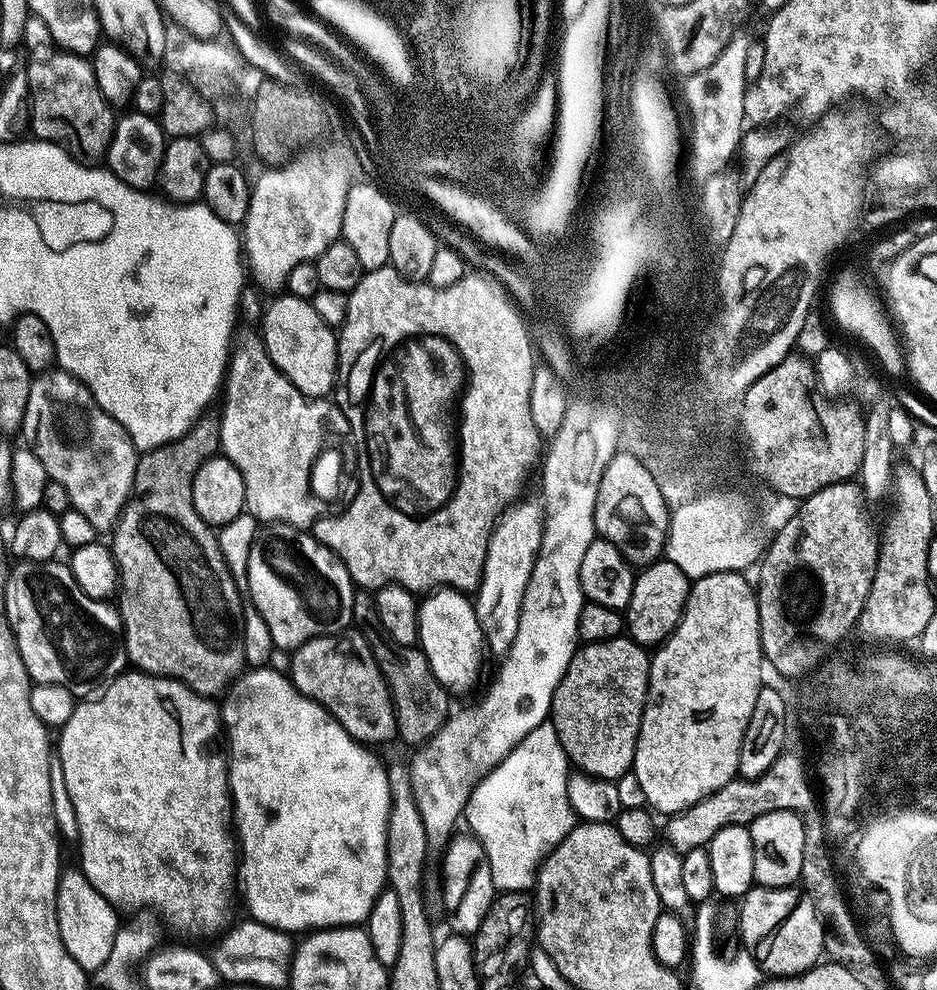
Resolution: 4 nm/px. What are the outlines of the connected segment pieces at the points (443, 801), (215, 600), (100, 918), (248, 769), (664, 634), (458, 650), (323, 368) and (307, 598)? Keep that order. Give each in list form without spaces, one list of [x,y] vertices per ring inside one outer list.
[[[560,436],[560,440],[549,439],[542,456],[544,473],[540,484],[544,487],[542,499],[543,532],[541,534],[540,552],[532,566],[530,580],[524,590],[522,608],[518,618],[518,630],[508,653],[499,661],[500,669],[496,672],[496,681],[488,688],[488,693],[480,700],[477,708],[464,708],[453,715],[428,743],[415,749],[416,757],[410,763],[412,793],[422,814],[422,826],[426,826],[426,842],[429,853],[440,854],[446,848],[449,837],[456,827],[456,819],[464,816],[464,807],[468,805],[470,794],[476,783],[481,780],[534,726],[549,719],[552,710],[554,690],[566,674],[570,662],[578,647],[578,614],[586,603],[584,591],[580,585],[582,557],[586,555],[586,546],[597,539],[595,530],[594,508],[598,495],[598,486],[602,472],[606,470],[613,455],[618,451],[612,446],[612,440],[622,440],[619,436]]]
[[[201,415],[200,419],[192,425],[192,429],[182,438],[171,440],[157,448],[151,448],[143,453],[136,461],[136,473],[132,483],[131,499],[124,505],[116,527],[111,533],[110,547],[112,556],[116,559],[116,565],[120,568],[120,587],[118,589],[118,611],[120,622],[124,626],[124,649],[128,651],[128,659],[139,671],[148,672],[152,676],[168,676],[171,680],[181,680],[188,688],[193,688],[199,696],[216,698],[221,695],[245,671],[244,662],[244,615],[242,614],[242,589],[236,585],[226,562],[222,558],[220,541],[211,524],[207,524],[194,510],[194,498],[192,487],[194,486],[194,474],[204,465],[211,456],[221,451],[220,446],[220,422],[215,415]]]
[[[67,867],[61,871],[55,912],[58,918],[59,937],[62,938],[66,952],[89,974],[95,973],[94,970],[100,969],[103,965],[106,966],[120,929],[120,916],[108,900],[97,894],[79,867]]]
[[[272,666],[262,668],[252,668],[245,671],[223,693],[222,703],[219,705],[220,715],[222,717],[223,727],[226,729],[226,759],[228,762],[228,790],[232,793],[232,806],[234,809],[234,831],[238,837],[238,852],[242,859],[238,864],[238,880],[242,885],[242,904],[248,907],[247,915],[253,920],[257,920],[260,924],[265,924],[271,928],[276,928],[279,932],[289,934],[307,933],[309,930],[319,930],[322,928],[343,928],[345,926],[360,926],[365,923],[370,914],[370,910],[374,906],[374,902],[379,898],[380,893],[385,891],[386,881],[388,878],[388,819],[390,818],[390,810],[392,809],[392,791],[390,790],[390,782],[388,781],[388,768],[378,757],[375,756],[371,747],[365,746],[359,740],[355,740],[347,730],[345,730],[339,722],[331,716],[318,702],[314,702],[310,698],[306,698],[292,685],[291,679],[287,675],[284,676],[280,672],[275,672]]]
[[[666,558],[649,564],[636,576],[626,609],[626,632],[635,644],[659,646],[675,632],[684,613],[690,591],[690,578]]]
[[[436,590],[419,601],[420,639],[418,647],[430,662],[434,678],[449,693],[468,692],[480,676],[486,657],[484,635],[478,626],[473,601],[465,593],[455,590]]]
[[[280,294],[264,312],[262,339],[274,366],[303,396],[324,398],[338,383],[338,336],[314,310],[311,300]]]
[[[270,524],[257,531],[250,546],[246,592],[262,614],[276,650],[298,649],[319,636],[343,633],[352,624],[354,585],[346,566],[303,528]]]

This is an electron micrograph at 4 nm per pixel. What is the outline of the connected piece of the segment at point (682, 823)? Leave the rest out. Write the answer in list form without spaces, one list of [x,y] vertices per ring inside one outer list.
[[[782,754],[757,780],[737,778],[731,780],[722,790],[714,790],[702,802],[686,810],[667,817],[668,825],[663,825],[662,836],[665,836],[667,847],[678,853],[689,852],[695,848],[708,846],[716,832],[724,827],[734,825],[751,826],[762,814],[774,810],[790,810],[803,813],[804,808],[812,804],[812,788],[808,785],[808,776],[804,773],[804,764],[796,756]]]

